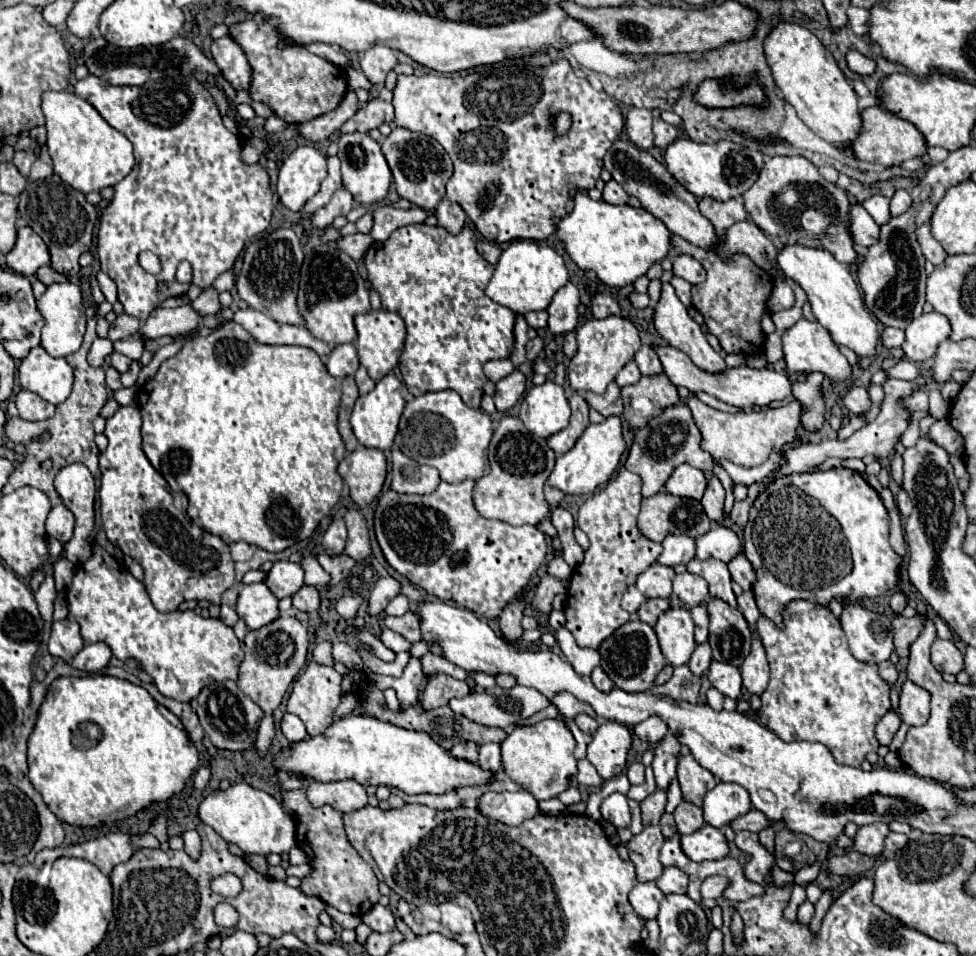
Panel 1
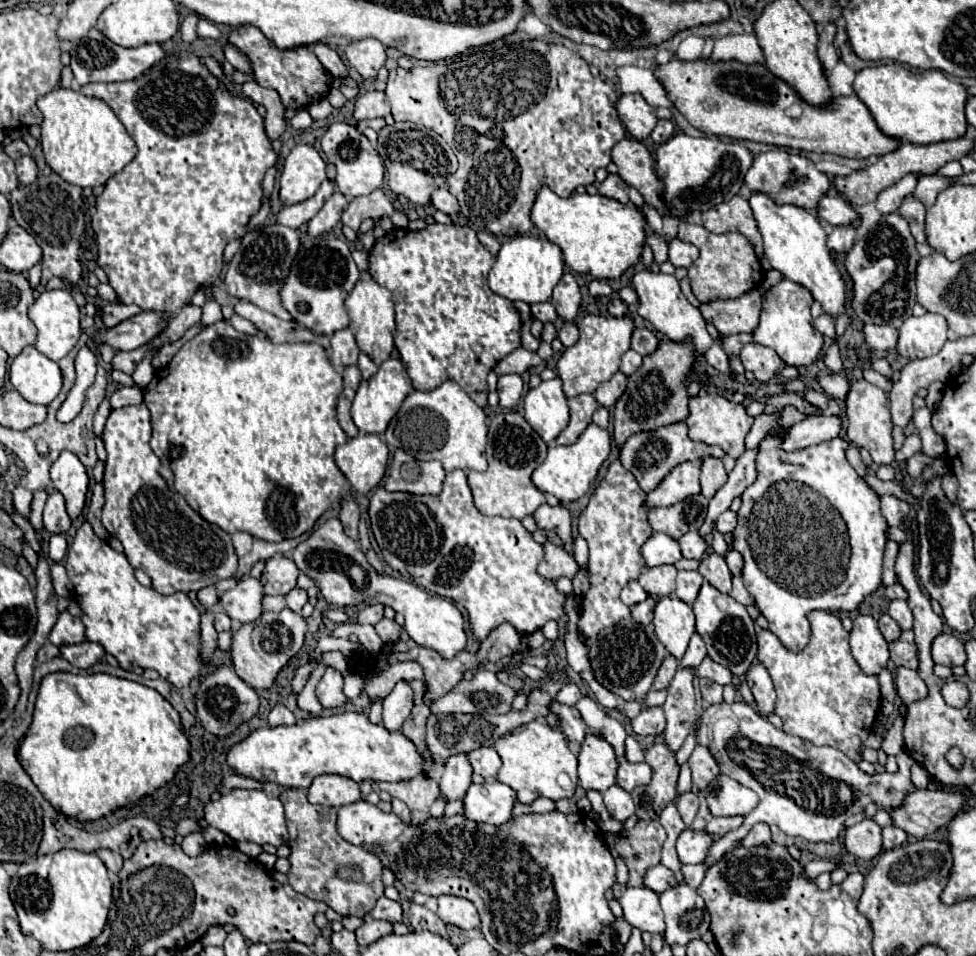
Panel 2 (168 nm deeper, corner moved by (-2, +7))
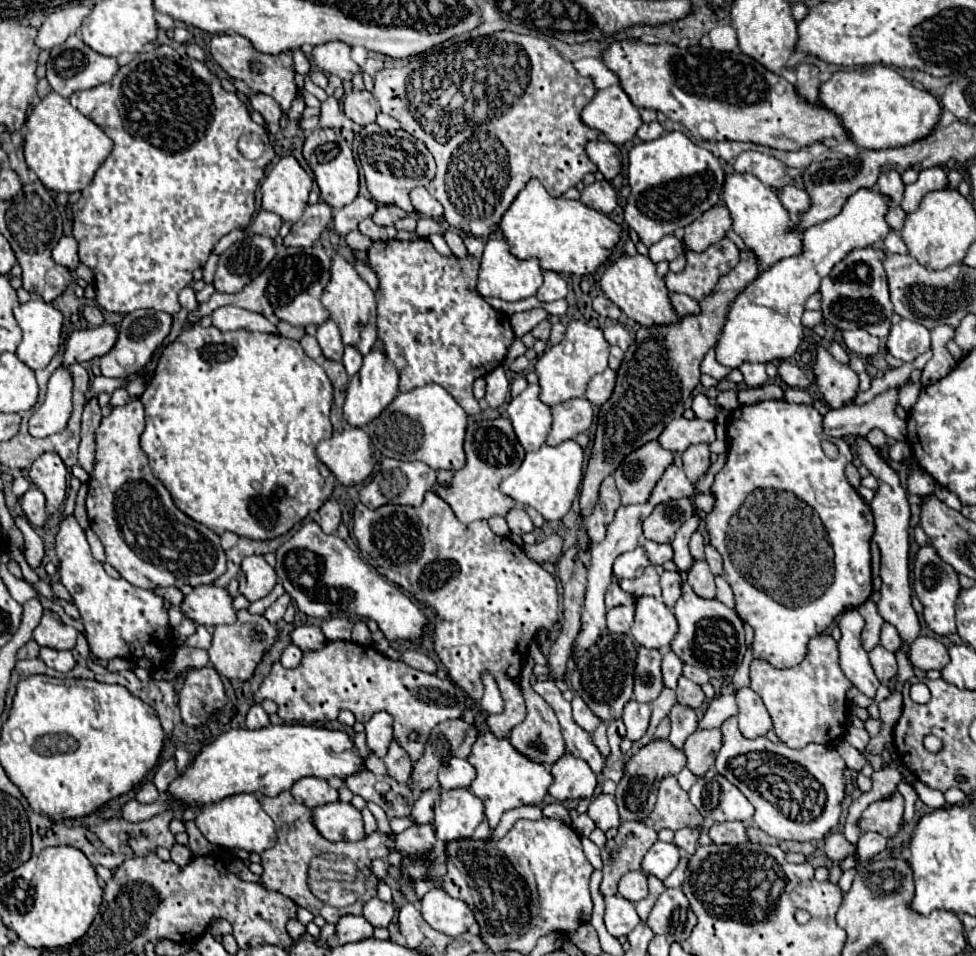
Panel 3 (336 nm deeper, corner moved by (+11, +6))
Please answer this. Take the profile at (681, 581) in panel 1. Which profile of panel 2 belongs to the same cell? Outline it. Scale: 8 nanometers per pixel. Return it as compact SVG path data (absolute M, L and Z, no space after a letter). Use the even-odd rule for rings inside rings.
M679 571L677 573L677 597L691 605L699 593L701 583L703 583L703 577L699 571Z

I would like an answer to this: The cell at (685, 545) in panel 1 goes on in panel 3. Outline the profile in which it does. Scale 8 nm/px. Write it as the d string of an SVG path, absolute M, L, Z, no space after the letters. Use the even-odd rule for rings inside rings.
M642 546L620 554L614 562L614 576L616 578L636 578L640 576L648 566L650 566L650 558L646 554L646 550Z

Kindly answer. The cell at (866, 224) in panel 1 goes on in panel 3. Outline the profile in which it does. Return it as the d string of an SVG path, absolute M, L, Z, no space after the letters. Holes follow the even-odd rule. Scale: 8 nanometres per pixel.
M786 186L778 192L778 198L780 202L784 204L784 208L790 212L790 216L796 220L800 214L808 212L810 208L810 198L804 190L796 188L796 186Z

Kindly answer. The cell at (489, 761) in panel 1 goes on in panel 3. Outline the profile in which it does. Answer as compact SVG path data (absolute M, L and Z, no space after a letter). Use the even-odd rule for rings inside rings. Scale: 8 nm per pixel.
M450 758L438 770L438 782L442 790L468 788L476 778L476 768L466 758Z

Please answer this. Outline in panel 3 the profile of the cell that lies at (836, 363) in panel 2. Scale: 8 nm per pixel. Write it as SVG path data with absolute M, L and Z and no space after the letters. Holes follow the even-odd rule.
M862 328L842 330L842 340L844 340L844 344L846 344L846 348L850 352L860 354L864 358L874 356L880 350L880 342L882 342L878 336L872 336L866 330L862 330Z

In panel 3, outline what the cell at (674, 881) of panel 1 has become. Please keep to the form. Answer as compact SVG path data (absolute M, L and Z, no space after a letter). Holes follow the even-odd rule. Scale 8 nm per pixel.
M642 870L624 874L618 884L618 892L630 902L638 902L646 898L648 896L648 876Z

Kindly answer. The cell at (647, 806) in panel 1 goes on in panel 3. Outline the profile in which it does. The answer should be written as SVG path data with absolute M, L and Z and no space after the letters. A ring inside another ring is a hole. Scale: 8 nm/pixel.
M654 740L654 742L646 744L644 748L640 748L628 760L628 764L626 764L626 776L618 782L616 804L618 804L618 810L620 810L620 820L622 822L628 822L628 820L642 822L654 810L656 794L658 794L658 784L662 782L662 778L676 776L684 766L686 766L684 752L674 750L668 740Z

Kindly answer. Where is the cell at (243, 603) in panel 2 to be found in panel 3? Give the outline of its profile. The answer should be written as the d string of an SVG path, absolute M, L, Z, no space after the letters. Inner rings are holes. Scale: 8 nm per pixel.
M208 584L194 588L194 592L184 598L180 608L188 618L194 618L196 624L218 626L236 622L236 610L232 602L234 598L230 596L228 588Z

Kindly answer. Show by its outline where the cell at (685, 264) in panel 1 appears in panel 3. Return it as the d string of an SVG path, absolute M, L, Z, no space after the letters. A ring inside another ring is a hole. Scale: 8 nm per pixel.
M664 236L660 242L652 244L650 246L650 260L654 264L666 260L666 262L672 262L674 258L678 258L680 254L684 252L684 244L682 240L678 240L676 236Z

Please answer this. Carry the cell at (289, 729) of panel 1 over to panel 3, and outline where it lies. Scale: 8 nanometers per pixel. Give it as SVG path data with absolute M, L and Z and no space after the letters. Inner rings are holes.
M254 704L246 716L246 726L248 728L264 728L264 726L270 726L270 718L268 714L264 712L264 708L260 704Z

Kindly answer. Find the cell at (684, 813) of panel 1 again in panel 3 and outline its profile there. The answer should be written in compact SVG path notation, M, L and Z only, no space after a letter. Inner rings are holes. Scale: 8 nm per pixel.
M668 776L660 782L656 808L644 822L660 832L662 828L680 830L684 826L702 826L704 818L692 806L688 794L678 786L676 778Z

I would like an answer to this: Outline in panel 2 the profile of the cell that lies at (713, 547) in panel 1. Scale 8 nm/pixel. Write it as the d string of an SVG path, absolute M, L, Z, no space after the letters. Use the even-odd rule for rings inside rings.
M689 531L689 533L685 533L683 537L679 537L677 541L679 541L681 555L683 555L685 559L697 559L697 561L699 561L699 559L703 557L703 553L705 553L705 547L707 547L705 539L699 537L697 531Z

